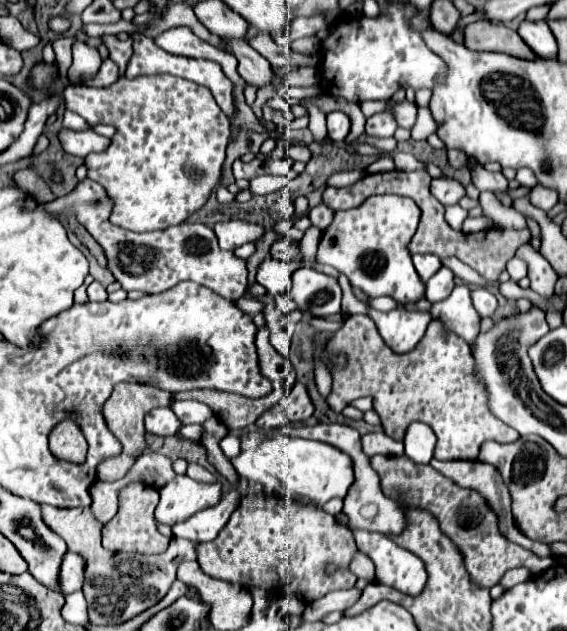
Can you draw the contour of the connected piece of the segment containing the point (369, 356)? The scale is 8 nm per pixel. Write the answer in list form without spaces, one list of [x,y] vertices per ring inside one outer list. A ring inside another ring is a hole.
[[[351,315],[333,335],[331,349],[343,351],[349,357],[349,365],[333,373],[333,389],[327,403],[335,413],[349,401],[369,395],[373,397],[373,409],[379,413],[385,433],[396,440],[403,440],[409,423],[427,423],[437,435],[435,459],[477,459],[479,447],[485,441],[511,443],[519,437],[487,409],[487,391],[475,377],[471,349],[459,335],[447,331],[441,321],[431,321],[415,351],[399,355],[385,345],[367,315]]]

